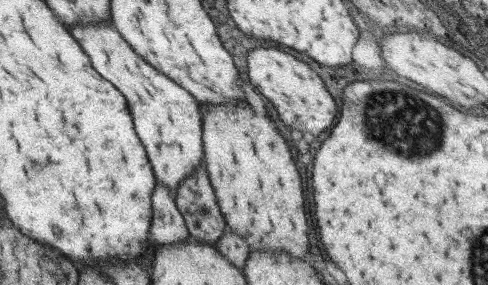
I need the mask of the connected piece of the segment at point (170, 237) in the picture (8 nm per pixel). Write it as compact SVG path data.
M156 182L152 193L152 238L157 244L177 244L189 238L189 232L185 225L182 213L177 209L175 199L171 197L169 190L159 182Z

